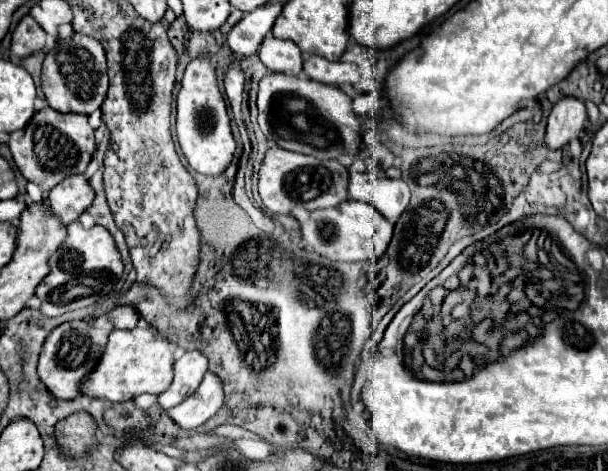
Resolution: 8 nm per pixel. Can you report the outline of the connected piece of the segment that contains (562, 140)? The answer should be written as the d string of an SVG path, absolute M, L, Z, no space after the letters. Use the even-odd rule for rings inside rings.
M571 96L559 100L549 114L545 146L549 150L561 150L565 144L569 144L569 140L579 138L585 132L587 120L587 108L581 100Z

